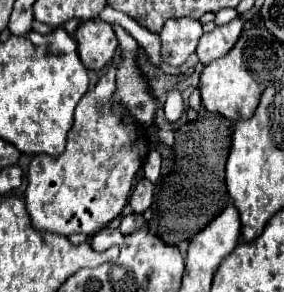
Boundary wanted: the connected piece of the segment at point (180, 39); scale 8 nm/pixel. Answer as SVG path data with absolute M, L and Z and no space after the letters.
M170 19L160 31L160 57L172 67L180 67L194 51L202 37L202 23L194 19Z

